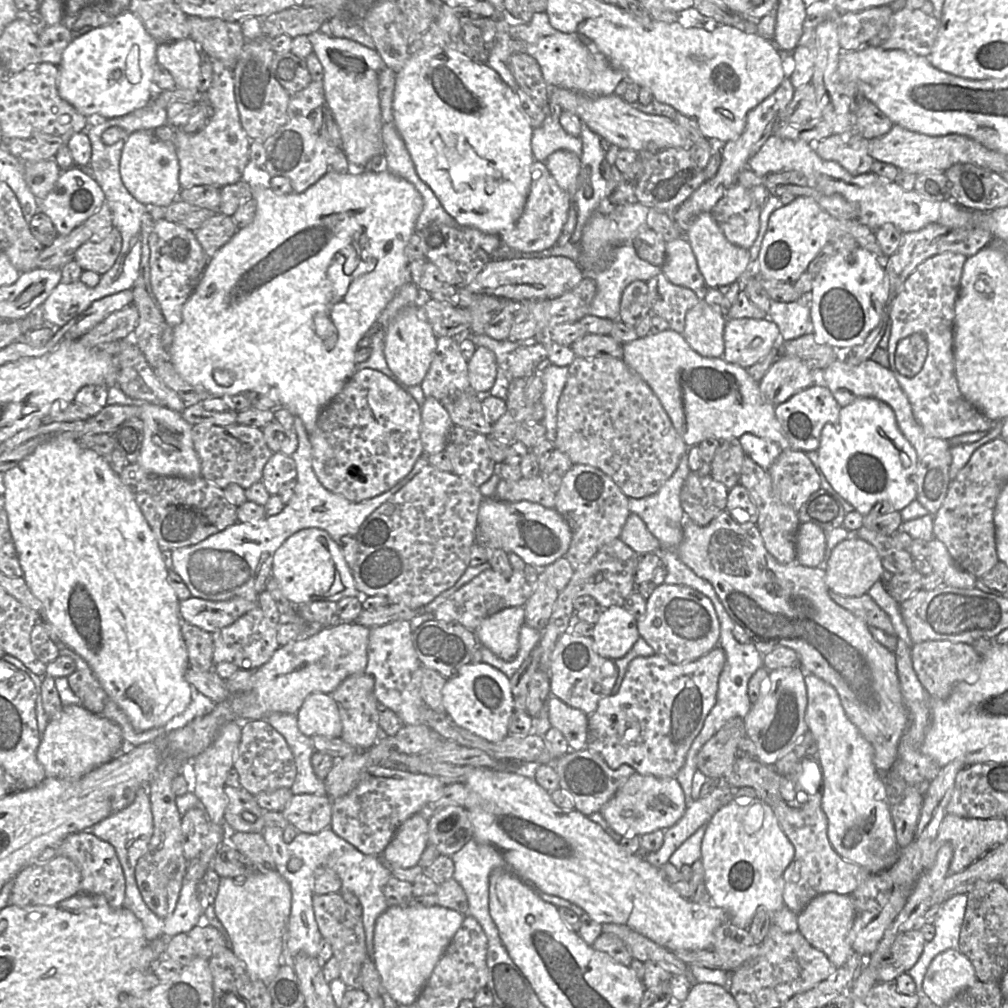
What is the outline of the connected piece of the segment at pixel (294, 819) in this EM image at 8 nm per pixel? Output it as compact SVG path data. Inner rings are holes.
M293 795L281 813L302 833L317 834L331 826L332 807L327 796Z

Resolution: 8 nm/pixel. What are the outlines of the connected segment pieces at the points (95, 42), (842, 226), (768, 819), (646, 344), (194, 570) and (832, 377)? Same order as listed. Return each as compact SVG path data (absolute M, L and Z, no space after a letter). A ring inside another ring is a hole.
M124 10L110 24L94 28L85 35L74 38L65 48L59 68L58 93L89 121L106 121L117 118L145 107L154 97L154 70L157 63L158 43L146 31L142 21ZM121 71L119 79L114 80L112 73Z
M799 196L790 204L782 206L771 213L758 259L754 262L754 269L765 277L794 283L803 272L807 271L809 263L821 248L828 243L829 235L835 229L850 233L855 238L858 246L870 251L884 262L886 257L872 229L858 220L836 218L820 207L814 199Z
M732 798L719 808L706 825L701 844L705 885L714 904L730 914L736 927L748 929L760 910L778 912L784 906L784 871L794 858L794 846L783 832L773 809L759 798Z
M671 329L658 334L648 334L623 344L622 360L648 384L657 396L675 430L688 447L698 446L707 438L724 441L740 438L745 433L776 442L781 449L787 449L789 442L775 415L775 406L764 398L747 369L724 360L723 357L704 357L694 351L682 334Z
M294 417L294 431L298 447L291 455L296 463L297 486L290 501L277 515L269 516L255 524L236 522L205 540L171 551L173 571L188 587L191 596L219 602L234 597L254 598L264 590L272 576L272 564L276 550L294 533L306 528L325 530L339 544L345 535L355 536L366 518L409 482L424 466L428 465L426 453L415 462L411 471L388 491L358 503L327 490L318 480L312 466L312 446L303 421Z
M836 359L823 369L822 374L824 385L832 392L839 406L847 406L859 398L875 398L885 402L894 411L899 429L915 448L919 460L926 455L933 455L940 461L951 465L952 455L948 440L930 436L924 431L913 414L905 392L889 368L885 368L871 359L867 359L858 365L850 365Z

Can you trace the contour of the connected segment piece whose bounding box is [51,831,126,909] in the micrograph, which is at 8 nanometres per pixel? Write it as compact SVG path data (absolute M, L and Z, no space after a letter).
M84 831L69 835L62 842L60 842L57 847L51 848L56 848L57 855L62 855L71 859L79 868L81 873L79 893L86 893L90 895L103 895L112 908L117 909L123 907L126 888L125 877L116 850L111 844L104 840L101 840L96 835L90 832Z

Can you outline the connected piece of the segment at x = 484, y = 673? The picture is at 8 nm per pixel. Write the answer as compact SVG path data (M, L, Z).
M468 663L447 679L442 689L442 703L446 714L460 727L490 742L508 736L509 721L514 713L509 678L495 667L484 663Z

